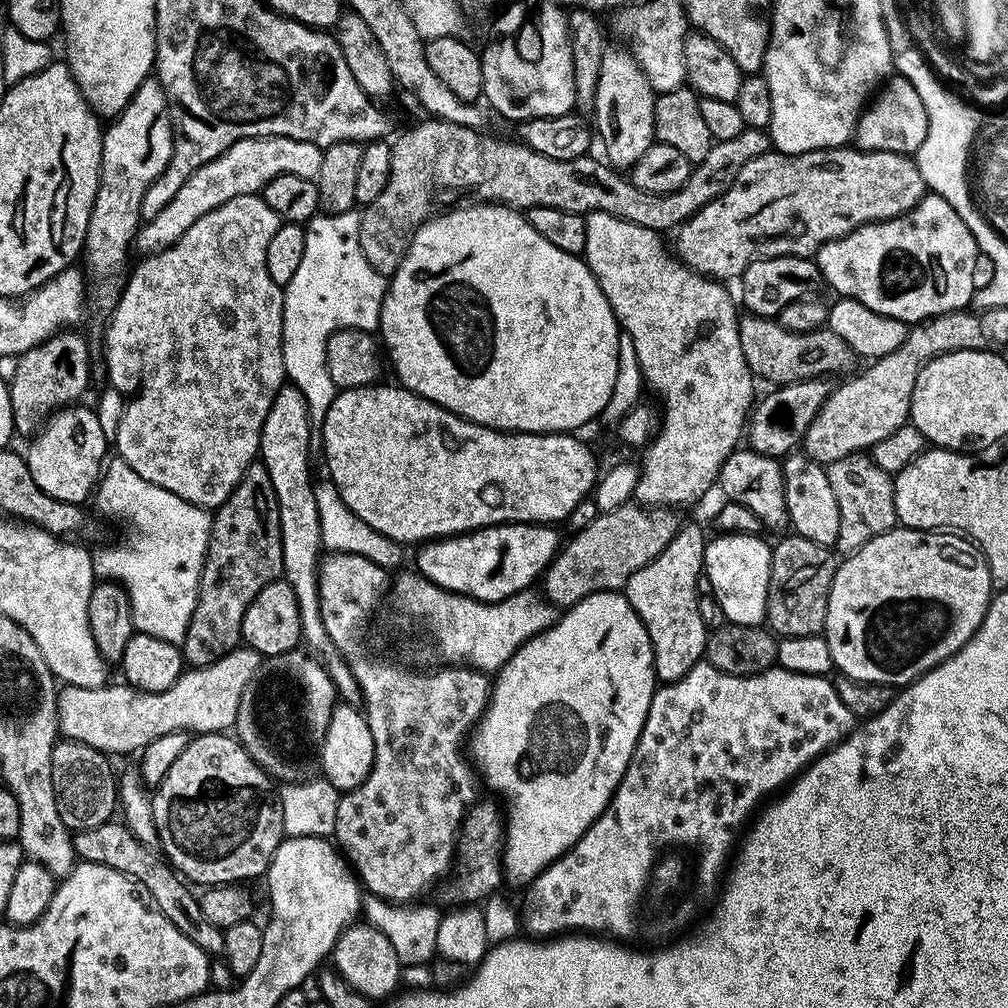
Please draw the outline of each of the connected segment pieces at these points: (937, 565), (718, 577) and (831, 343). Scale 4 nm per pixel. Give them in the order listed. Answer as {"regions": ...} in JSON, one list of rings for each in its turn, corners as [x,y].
{"regions":[[[[897,526],[891,528],[886,534],[866,542],[866,546],[862,546],[851,556],[845,556],[839,561],[830,590],[830,602],[826,610],[826,622],[822,634],[830,646],[832,662],[837,673],[854,678],[863,684],[886,684],[889,686],[912,684],[919,676],[926,675],[930,669],[937,668],[942,662],[946,662],[946,658],[958,654],[958,650],[962,650],[962,646],[966,646],[970,642],[970,638],[976,633],[978,626],[982,626],[982,622],[986,618],[988,604],[992,601],[993,595],[994,589],[988,564],[971,540],[952,530],[925,530]]],[[[729,532],[717,537],[717,540],[709,539],[704,545],[702,572],[707,587],[718,598],[718,606],[722,606],[727,623],[763,625],[768,614],[772,561],[769,541],[759,540],[759,535],[747,532]]],[[[744,314],[739,317],[739,326],[741,334],[742,354],[746,354],[746,362],[748,363],[748,369],[752,371],[753,377],[759,378],[761,381],[769,380],[769,385],[779,386],[782,384],[792,384],[796,380],[815,380],[823,377],[825,374],[832,374],[828,372],[844,372],[848,367],[851,366],[852,360],[854,361],[854,354],[850,350],[850,346],[846,346],[846,342],[842,342],[842,338],[838,338],[838,334],[834,334],[826,326],[823,328],[816,329],[815,332],[791,332],[783,328],[780,323],[775,319],[766,316],[754,316],[751,314]]]]}

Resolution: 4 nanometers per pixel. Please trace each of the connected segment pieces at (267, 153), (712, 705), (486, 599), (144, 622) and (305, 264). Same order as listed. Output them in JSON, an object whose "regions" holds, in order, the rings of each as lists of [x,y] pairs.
{"regions":[[[[255,136],[234,142],[218,158],[206,162],[186,182],[182,182],[182,190],[162,206],[162,210],[153,220],[147,221],[136,233],[134,241],[141,253],[155,254],[173,247],[182,234],[198,220],[202,214],[210,214],[218,206],[230,202],[230,198],[239,196],[255,196],[263,193],[266,185],[282,174],[294,174],[298,178],[315,180],[322,164],[324,149],[317,144],[302,142],[285,136]]],[[[701,662],[694,665],[682,678],[661,683],[652,695],[650,710],[646,714],[646,722],[642,726],[642,734],[638,738],[626,774],[616,787],[616,793],[612,795],[606,810],[589,826],[586,834],[582,834],[580,841],[565,856],[558,857],[553,864],[546,866],[546,870],[542,870],[542,874],[535,876],[532,883],[527,885],[528,928],[532,931],[529,933],[536,938],[552,938],[557,934],[579,930],[584,934],[599,934],[617,942],[664,939],[667,941],[680,934],[675,932],[682,931],[691,922],[692,915],[707,900],[712,902],[717,899],[718,889],[725,879],[726,869],[729,867],[730,857],[738,840],[736,828],[743,829],[753,819],[762,802],[775,797],[777,793],[787,788],[823,752],[829,752],[835,744],[841,744],[853,728],[853,714],[850,710],[846,710],[842,698],[838,698],[836,685],[828,676],[794,674],[779,666],[773,666],[753,676],[735,676],[718,670],[712,664]]],[[[492,524],[489,528],[479,528],[476,532],[464,532],[460,536],[445,536],[442,540],[427,541],[419,549],[415,567],[420,575],[427,580],[433,580],[451,592],[463,596],[473,596],[484,604],[493,604],[499,600],[510,598],[514,594],[531,589],[532,584],[541,579],[548,570],[548,565],[556,557],[561,547],[562,539],[556,533],[557,529],[543,524]]],[[[119,458],[107,461],[94,501],[96,508],[112,520],[121,520],[128,533],[120,544],[95,549],[92,568],[100,580],[123,584],[132,607],[132,626],[136,632],[162,638],[162,642],[183,645],[190,618],[200,597],[200,575],[208,549],[213,513],[207,508],[178,498],[162,486],[146,482]]],[[[360,212],[317,214],[308,221],[306,250],[294,278],[283,285],[282,358],[287,383],[302,392],[309,408],[309,418],[316,426],[323,425],[337,387],[327,369],[327,343],[330,336],[343,328],[375,333],[380,326],[382,302],[388,292],[388,280],[366,262],[358,242]]]]}

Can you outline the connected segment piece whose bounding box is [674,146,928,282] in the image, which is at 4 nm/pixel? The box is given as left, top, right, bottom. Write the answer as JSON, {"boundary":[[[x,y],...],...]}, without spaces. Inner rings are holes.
{"boundary":[[[854,146],[806,151],[800,155],[769,150],[751,159],[723,195],[701,207],[677,229],[674,250],[694,271],[716,281],[729,282],[732,278],[743,277],[756,259],[786,255],[811,259],[823,244],[844,237],[853,228],[905,215],[904,212],[912,209],[927,190],[915,159],[907,153],[863,152]]]}

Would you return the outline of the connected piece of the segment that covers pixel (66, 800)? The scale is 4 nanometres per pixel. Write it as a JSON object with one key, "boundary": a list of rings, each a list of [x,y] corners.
{"boundary":[[[57,739],[52,751],[52,781],[54,794],[58,802],[58,814],[62,814],[62,822],[73,833],[90,830],[94,826],[109,823],[118,812],[118,772],[112,769],[112,764],[107,755],[94,746],[86,746],[77,740]]]}

